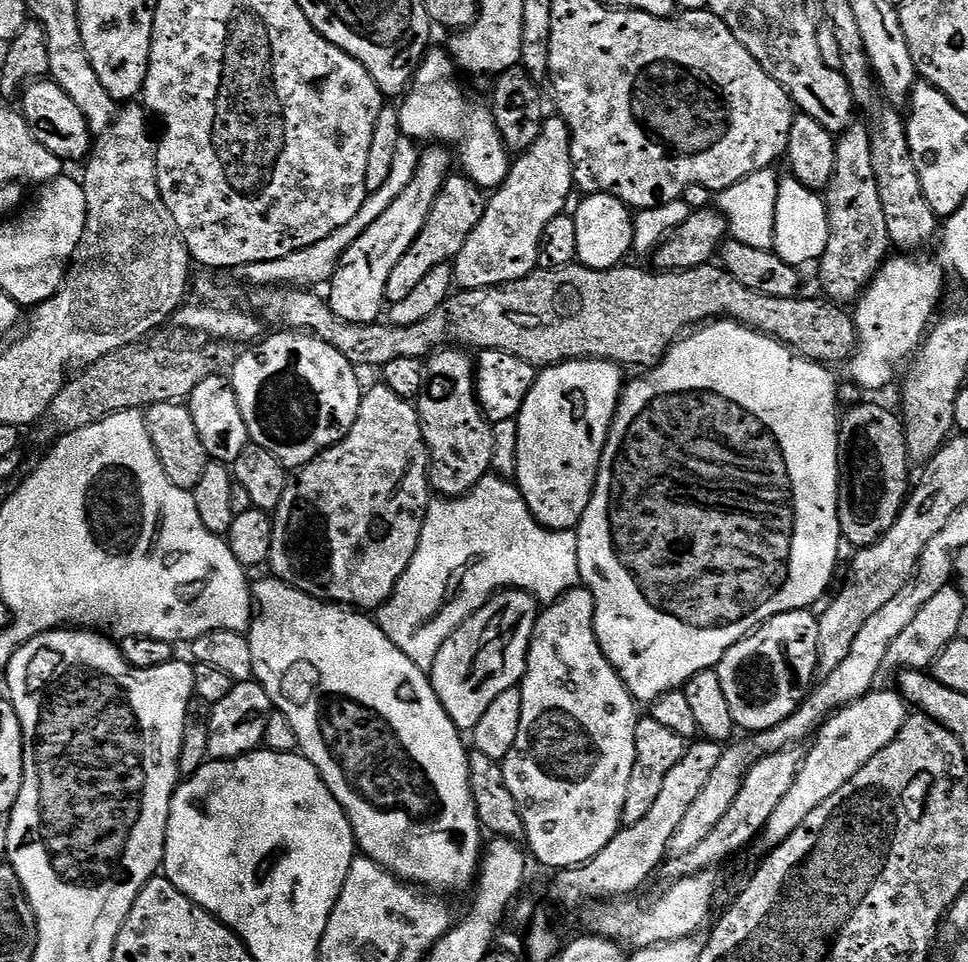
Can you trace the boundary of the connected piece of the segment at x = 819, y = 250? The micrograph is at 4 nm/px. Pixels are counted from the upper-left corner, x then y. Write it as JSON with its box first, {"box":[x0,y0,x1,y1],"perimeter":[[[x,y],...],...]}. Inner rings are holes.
{"box":[772,174,830,266],"perimeter":[[[788,174],[785,175],[783,179],[780,180],[780,185],[778,186],[778,202],[774,206],[774,242],[772,243],[772,248],[778,254],[778,258],[782,258],[782,262],[787,264],[794,264],[797,266],[805,266],[804,264],[815,265],[822,258],[822,254],[826,250],[826,242],[830,238],[830,226],[828,225],[828,205],[826,203],[825,197],[821,195],[819,191],[808,188],[802,182],[798,182],[796,177]]]}

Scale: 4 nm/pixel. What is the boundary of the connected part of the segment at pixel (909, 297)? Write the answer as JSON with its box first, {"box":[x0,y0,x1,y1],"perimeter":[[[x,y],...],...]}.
{"box":[850,254,944,392],"perimeter":[[[896,254],[885,260],[880,272],[864,289],[864,295],[855,309],[859,328],[858,347],[850,367],[851,379],[861,389],[869,388],[876,392],[886,387],[895,378],[896,367],[919,349],[933,323],[932,311],[939,306],[940,295],[944,292],[944,268],[932,260],[916,259],[920,258]]]}

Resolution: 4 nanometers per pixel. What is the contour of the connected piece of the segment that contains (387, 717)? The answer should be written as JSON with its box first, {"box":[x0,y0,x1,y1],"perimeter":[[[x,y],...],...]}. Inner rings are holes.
{"box":[246,579,482,894],"perimeter":[[[267,579],[260,585],[255,585],[254,604],[258,611],[246,633],[250,642],[250,654],[254,654],[252,675],[264,687],[266,694],[270,694],[273,709],[286,714],[290,726],[294,726],[294,734],[298,734],[300,755],[306,757],[316,767],[322,782],[326,782],[330,794],[334,794],[334,798],[342,806],[352,827],[352,835],[356,838],[357,849],[374,862],[378,862],[378,866],[391,872],[397,880],[407,882],[409,885],[423,886],[438,894],[460,892],[463,888],[471,889],[480,867],[482,829],[470,790],[470,766],[468,765],[470,752],[466,747],[465,737],[460,729],[454,726],[450,714],[446,714],[438,694],[432,689],[429,673],[425,669],[414,666],[414,662],[410,662],[410,658],[406,658],[406,654],[402,654],[402,650],[398,650],[398,646],[394,646],[394,642],[386,638],[386,634],[371,615],[353,610],[348,606],[319,600],[317,596],[306,594],[281,580]]]}

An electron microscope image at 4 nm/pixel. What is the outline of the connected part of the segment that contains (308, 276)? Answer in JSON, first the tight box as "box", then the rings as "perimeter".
{"box":[231,134,420,290],"perimeter":[[[402,134],[398,140],[397,153],[394,154],[393,169],[390,170],[385,185],[380,190],[369,193],[362,204],[362,208],[354,214],[349,223],[340,226],[338,230],[334,230],[333,234],[327,235],[323,240],[314,242],[313,246],[304,247],[286,258],[271,259],[268,262],[247,263],[246,266],[231,269],[231,276],[234,276],[240,282],[246,282],[250,285],[250,288],[291,286],[310,290],[329,283],[336,269],[339,268],[342,254],[393,205],[394,200],[409,186],[420,161],[420,153],[419,145]]]}

